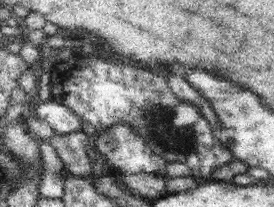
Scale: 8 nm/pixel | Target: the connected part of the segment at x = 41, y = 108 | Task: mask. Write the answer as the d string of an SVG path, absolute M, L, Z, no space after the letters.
M52 100L42 101L36 109L31 109L27 113L47 121L57 135L82 131L81 117L68 107L59 105Z

